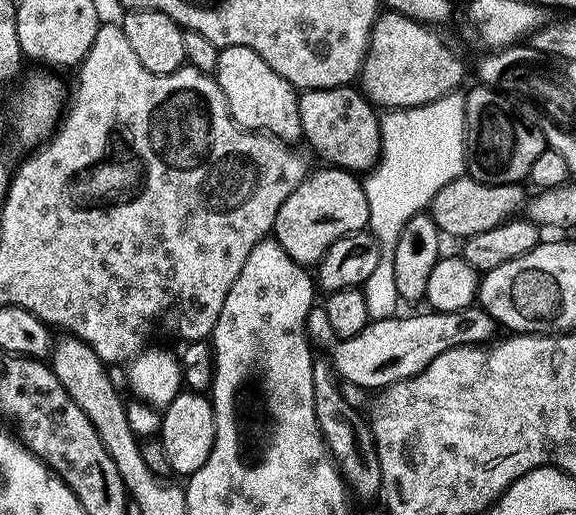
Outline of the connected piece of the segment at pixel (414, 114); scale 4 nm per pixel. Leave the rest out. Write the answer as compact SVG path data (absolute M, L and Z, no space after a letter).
M458 91L447 96L437 98L428 104L416 108L397 108L388 111L382 117L383 125L383 152L379 162L371 169L369 175L363 180L365 198L369 202L369 231L379 244L380 255L377 270L369 274L369 278L362 284L365 294L365 306L369 306L372 320L389 319L396 315L395 307L401 304L397 290L397 278L393 274L393 256L397 246L397 238L401 238L401 230L409 218L418 212L424 211L430 205L431 199L445 186L445 182L453 182L465 172L465 121L463 119L463 106L465 100Z

